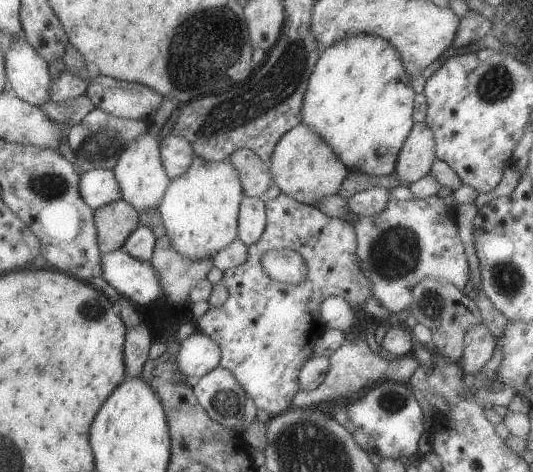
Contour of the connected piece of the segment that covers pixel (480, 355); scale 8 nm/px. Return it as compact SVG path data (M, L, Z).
M475 323L463 337L464 355L460 362L463 372L480 374L481 369L495 355L496 340L485 323Z

